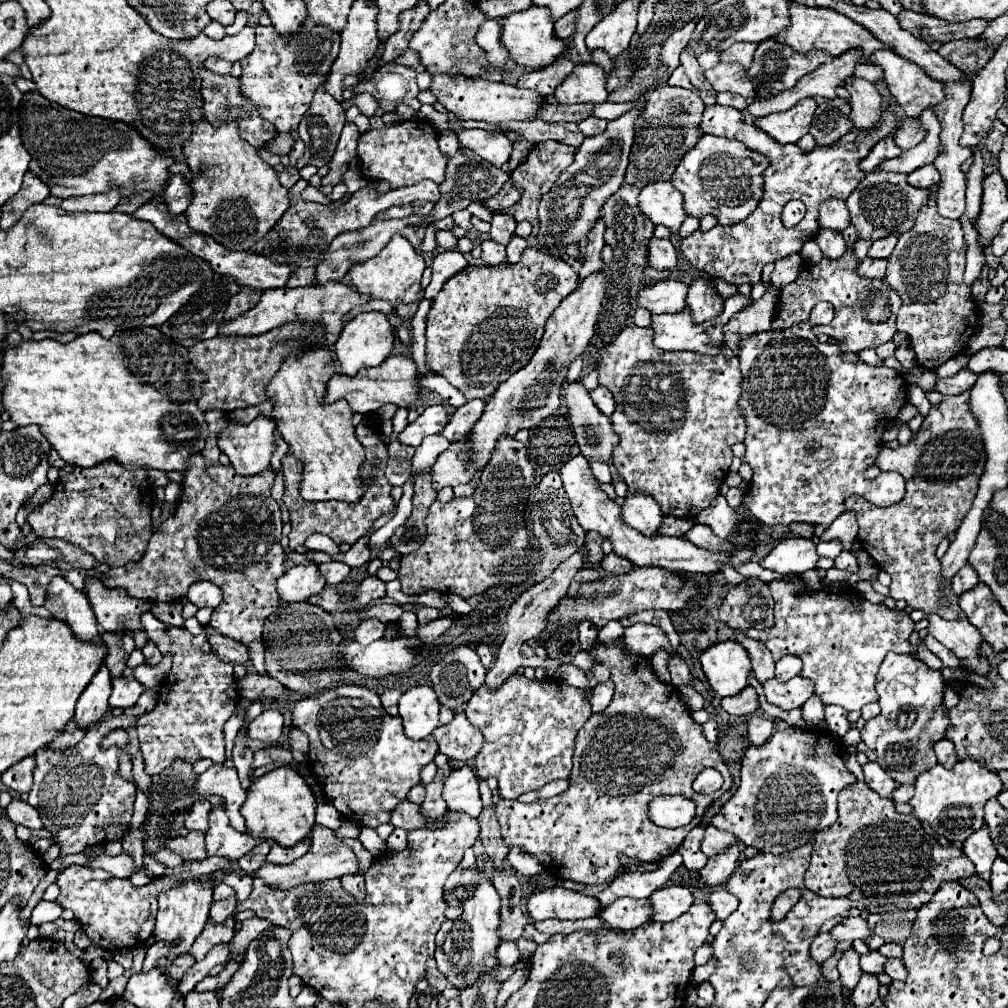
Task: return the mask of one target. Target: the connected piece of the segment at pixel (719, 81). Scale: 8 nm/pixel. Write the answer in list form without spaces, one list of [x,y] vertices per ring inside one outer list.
[[[717,63],[713,69],[705,71],[707,81],[713,85],[713,89],[719,91],[731,91],[739,93],[745,99],[755,97],[751,81],[745,77],[745,69],[737,63]]]

